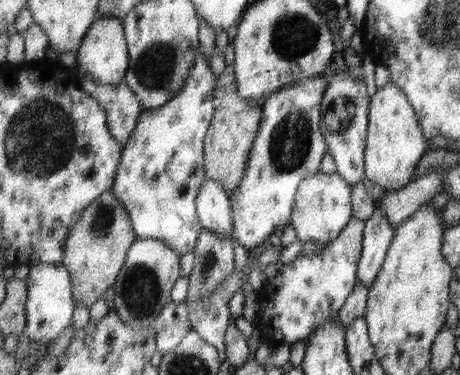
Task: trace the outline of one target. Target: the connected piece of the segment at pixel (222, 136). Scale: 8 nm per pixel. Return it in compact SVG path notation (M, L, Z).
M229 60L217 81L216 111L205 140L205 170L207 177L219 181L232 197L244 179L252 146L263 119L263 106L262 103L252 103L239 94L233 60Z

